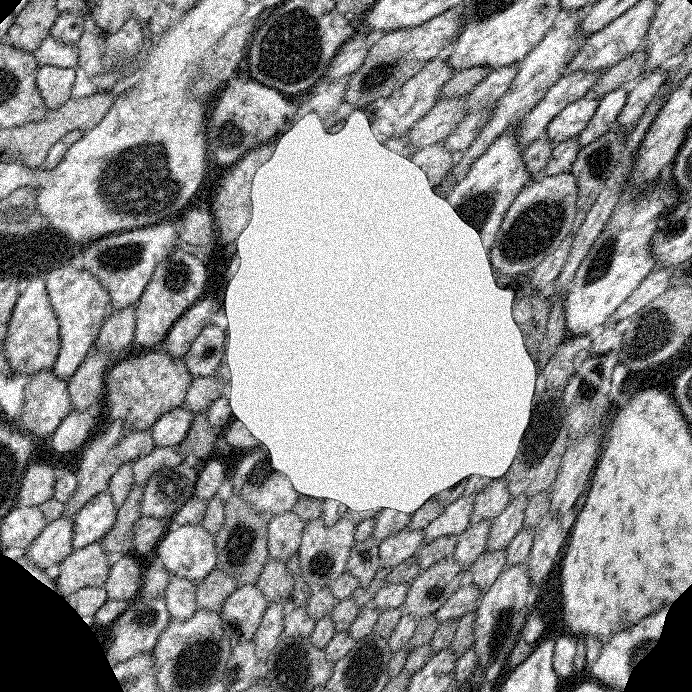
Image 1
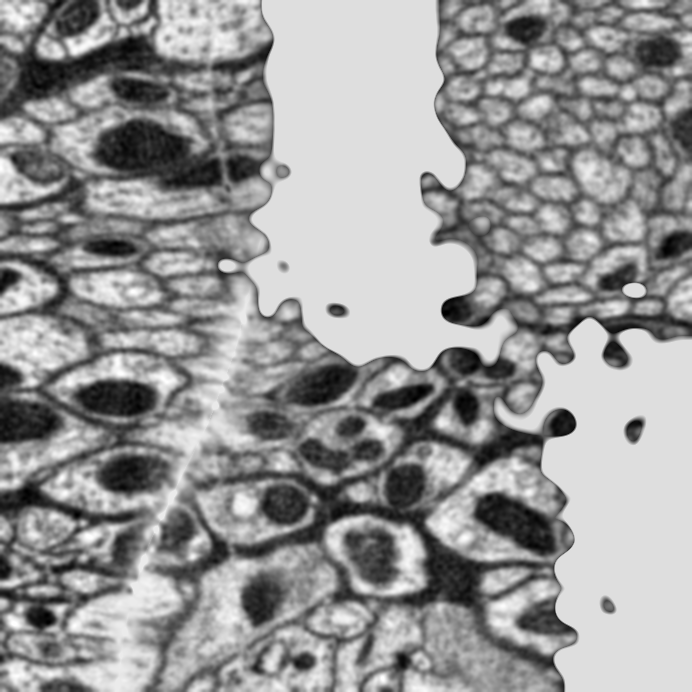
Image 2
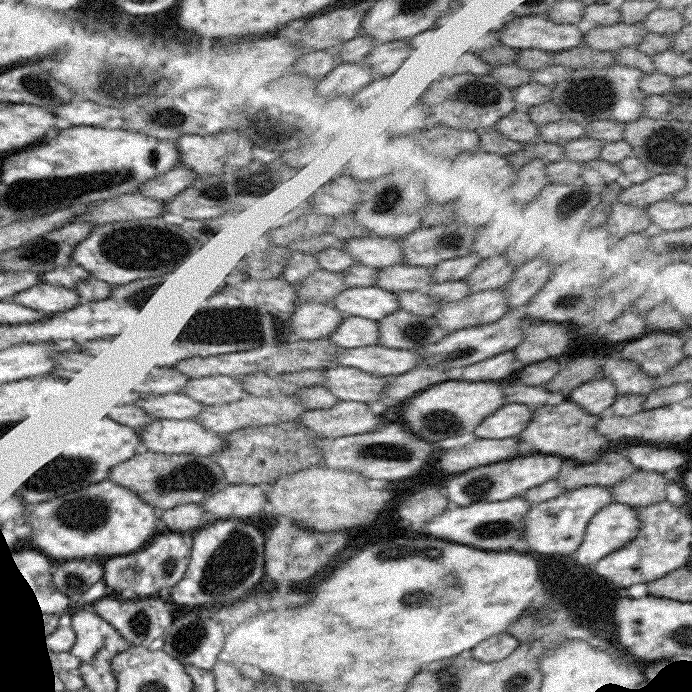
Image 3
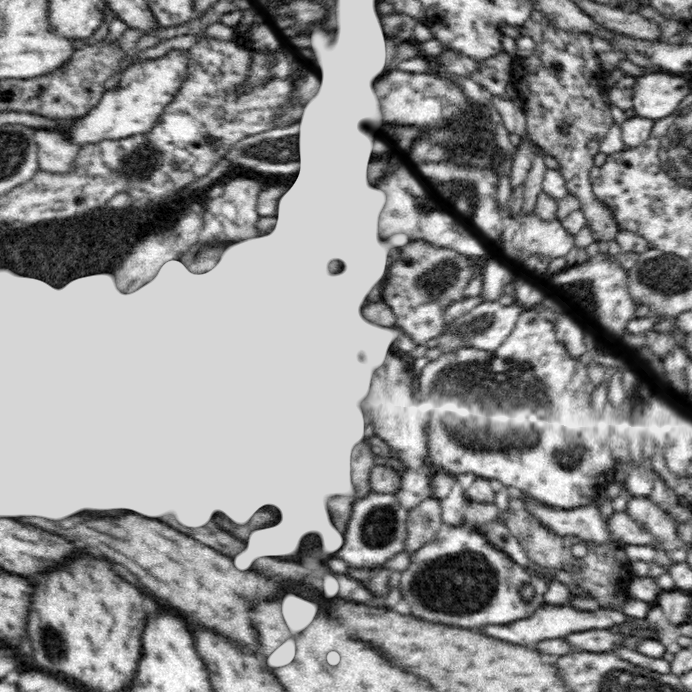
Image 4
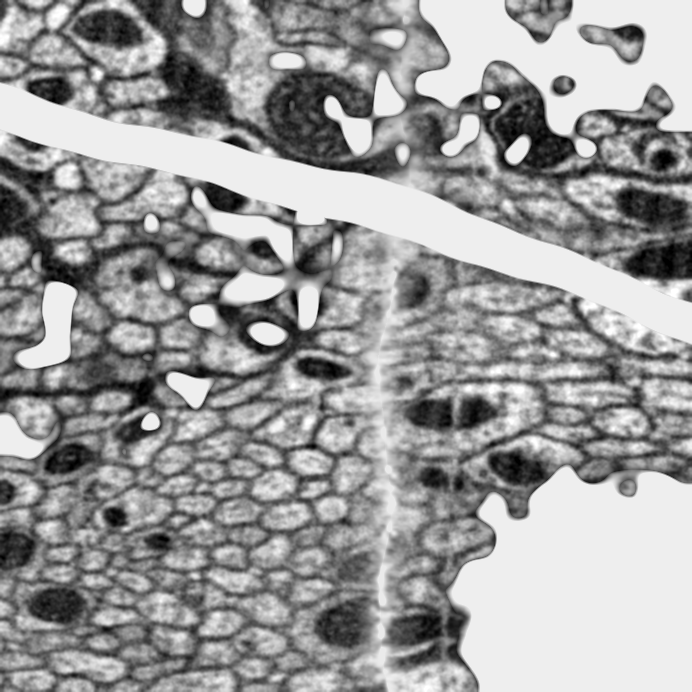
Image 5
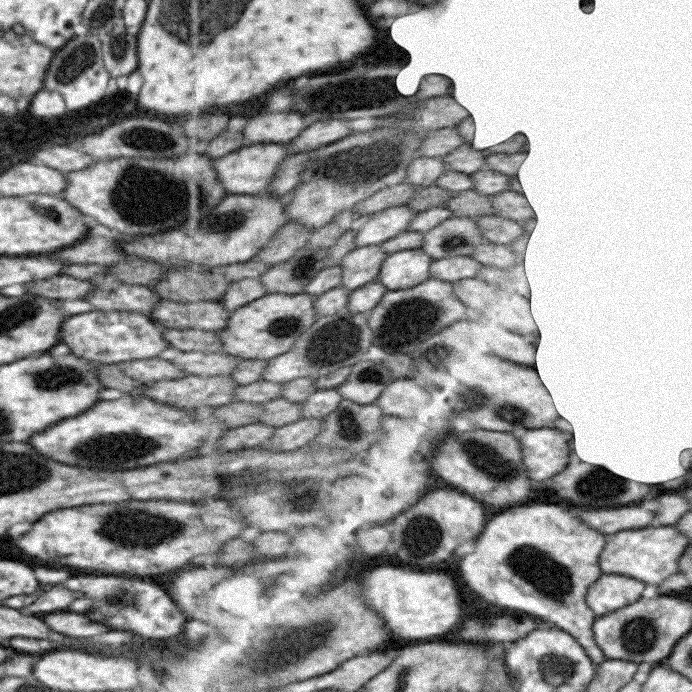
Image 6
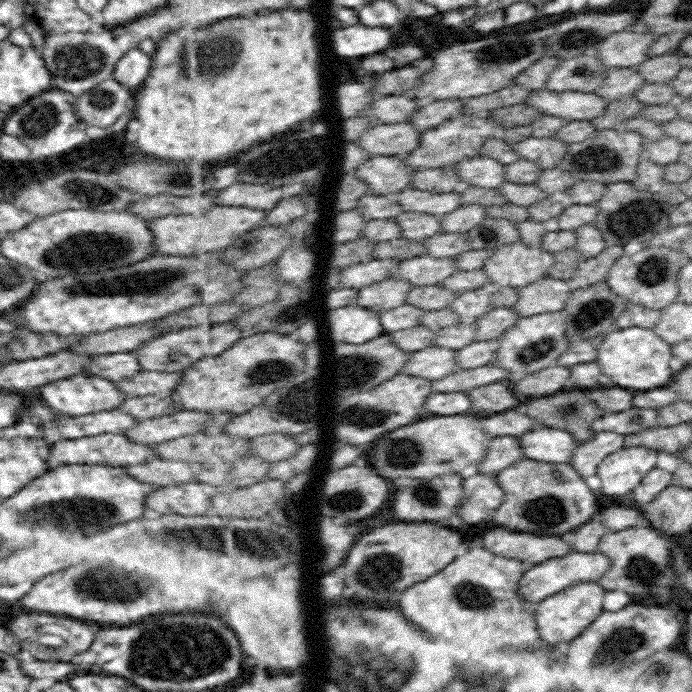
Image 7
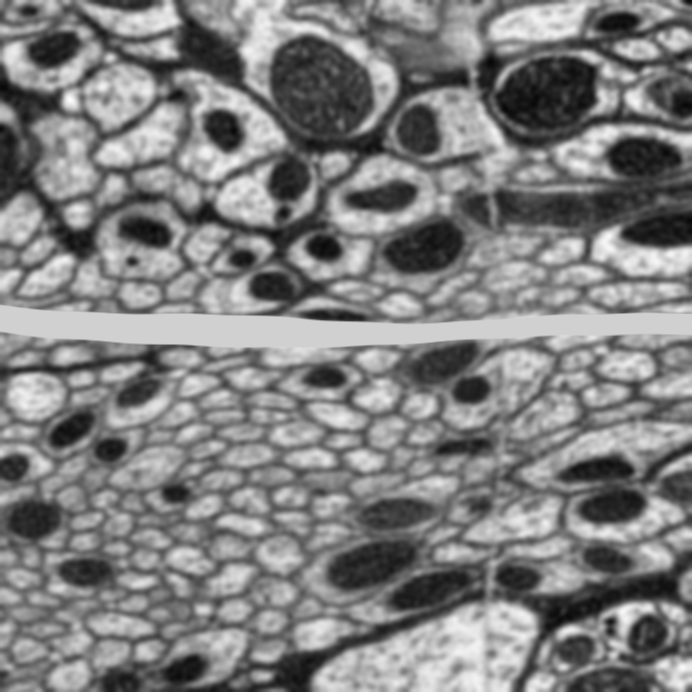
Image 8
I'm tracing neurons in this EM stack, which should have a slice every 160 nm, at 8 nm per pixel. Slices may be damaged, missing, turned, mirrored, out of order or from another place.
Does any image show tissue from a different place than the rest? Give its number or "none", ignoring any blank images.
4

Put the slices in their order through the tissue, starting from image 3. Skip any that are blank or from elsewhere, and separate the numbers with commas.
3, 1, 5, 8, 7, 2, 6

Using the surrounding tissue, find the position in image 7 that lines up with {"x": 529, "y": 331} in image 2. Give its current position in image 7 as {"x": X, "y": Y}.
{"x": 481, "y": 417}

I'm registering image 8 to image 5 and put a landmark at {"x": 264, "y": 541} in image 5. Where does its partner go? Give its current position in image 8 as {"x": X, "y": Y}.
{"x": 307, "y": 482}

